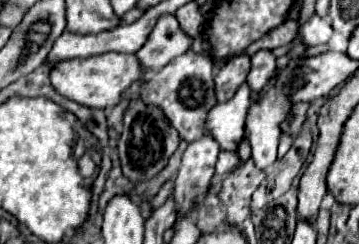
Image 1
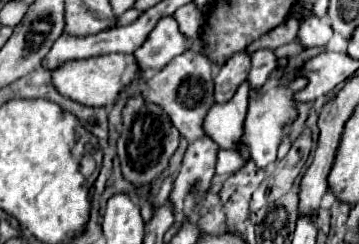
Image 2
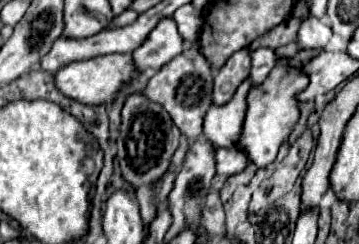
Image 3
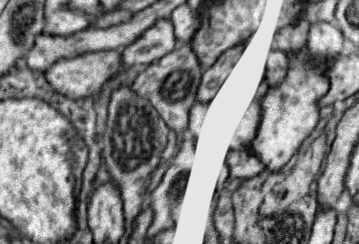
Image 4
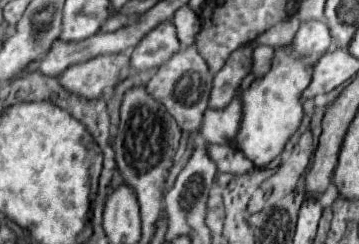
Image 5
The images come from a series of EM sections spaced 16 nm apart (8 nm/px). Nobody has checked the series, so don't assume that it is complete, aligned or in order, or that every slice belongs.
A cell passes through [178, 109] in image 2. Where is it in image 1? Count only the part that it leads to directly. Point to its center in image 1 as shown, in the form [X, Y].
[185, 90]

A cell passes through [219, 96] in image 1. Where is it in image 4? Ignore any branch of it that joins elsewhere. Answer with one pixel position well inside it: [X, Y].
[214, 78]

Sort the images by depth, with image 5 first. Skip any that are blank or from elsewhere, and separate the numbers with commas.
5, 4, 3, 2, 1

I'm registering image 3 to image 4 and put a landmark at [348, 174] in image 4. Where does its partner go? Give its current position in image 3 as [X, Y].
[335, 170]

